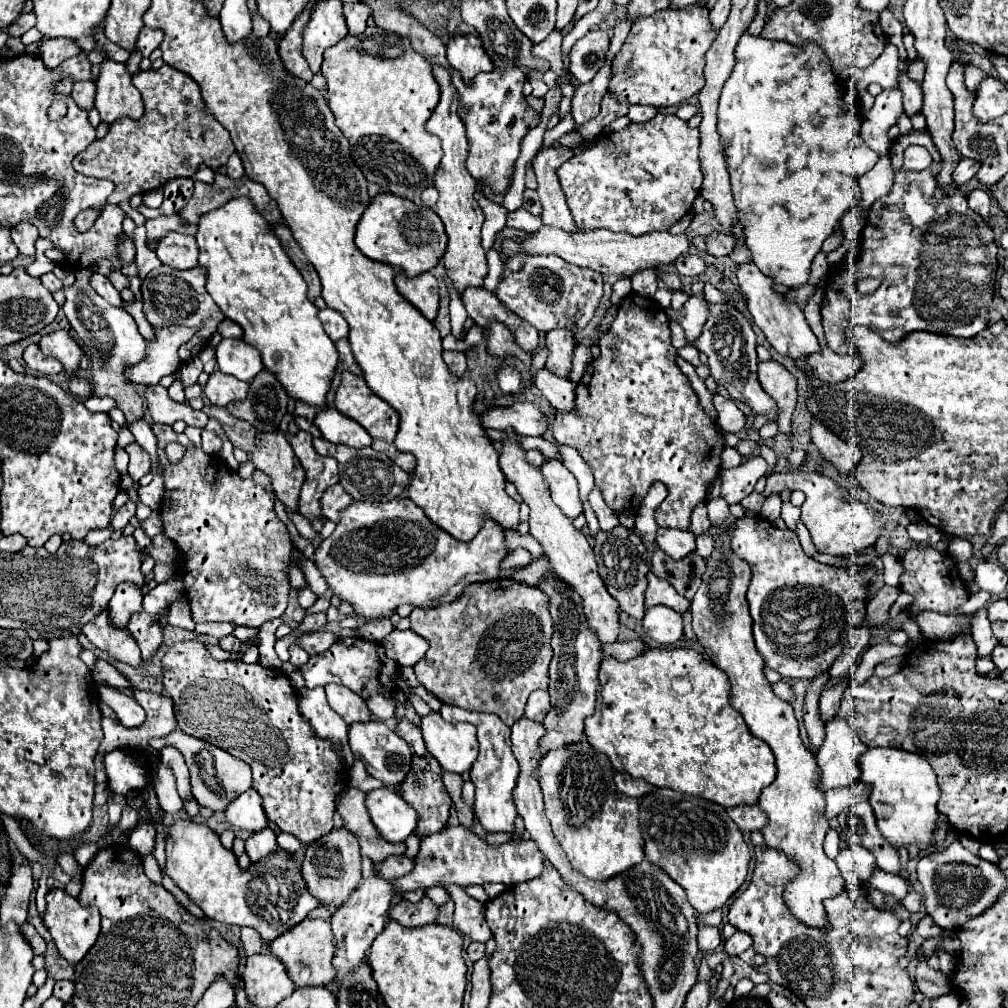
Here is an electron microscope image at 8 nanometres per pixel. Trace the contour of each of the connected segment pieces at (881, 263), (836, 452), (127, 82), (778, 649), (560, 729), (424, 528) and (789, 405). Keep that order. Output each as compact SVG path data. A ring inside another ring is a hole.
M913 131L909 135L901 135L891 147L891 161L895 171L895 181L889 195L877 199L869 211L867 223L863 227L863 251L853 267L855 279L873 277L879 279L881 285L871 295L859 293L857 287L841 285L841 263L831 269L825 285L825 297L821 305L821 321L827 337L827 345L831 351L839 355L857 355L853 345L847 339L847 329L855 325L867 325L875 333L879 333L889 343L899 343L913 331L929 331L939 335L953 337L973 337L989 325L989 305L993 299L995 285L995 269L997 269L997 245L993 237L993 229L987 221L967 207L965 195L957 189L957 185L939 187L937 171L941 169L941 155L937 153L927 131ZM909 145L925 147L933 163L923 171L905 171L903 169L903 151ZM841 301L847 301L849 307L841 307Z
M815 423L811 427L811 437L821 455L833 463L839 471L853 471L861 463L861 449L857 445L845 443L837 435L833 435L823 423Z
M103 61L101 75L97 79L95 109L105 125L111 125L121 117L131 117L133 121L141 119L143 101L123 63Z
M763 519L737 521L731 537L731 549L753 567L747 601L753 619L755 647L763 657L765 665L775 669L781 677L793 677L793 679L813 679L815 675L827 671L847 645L849 631L859 623L863 623L867 607L865 603L867 587L871 585L871 581L875 581L877 571L873 567L865 567L865 571L861 571L859 575L851 575L845 569L835 569L831 565L817 563L805 555L795 531L791 529L781 531Z
M543 557L539 561L533 561L529 567L513 573L515 581L519 581L523 585L539 587L543 593L547 593L549 605L551 605L551 617L555 623L555 633L551 639L551 647L553 647L555 655L549 665L551 711L547 713L547 717L543 721L543 725L547 727L547 733L541 739L543 753L547 753L551 749L565 747L569 743L579 743L585 739L583 721L585 721L585 717L593 715L593 711L595 711L595 691L599 685L597 671L601 665L601 643L599 643L597 635L587 627L579 595L571 587L567 587L565 583L561 583L553 577L543 579L547 569L549 569L547 557Z
M393 499L389 503L351 503L341 511L341 521L335 531L323 539L317 549L317 569L327 579L329 587L343 601L355 605L355 613L367 619L389 617L399 605L413 605L419 609L429 609L437 605L451 603L461 595L461 591L477 581L491 581L499 577L499 563L507 557L505 533L491 519L485 521L475 539L461 543L443 529L435 527L411 499Z
M777 361L759 363L759 383L777 401L779 407L779 433L791 435L791 413L797 405L797 383L795 377Z

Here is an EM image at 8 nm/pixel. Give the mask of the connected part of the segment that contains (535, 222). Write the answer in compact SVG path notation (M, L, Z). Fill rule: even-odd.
M520 208L508 213L506 226L532 233L542 226L542 221L540 216L531 215L525 209Z

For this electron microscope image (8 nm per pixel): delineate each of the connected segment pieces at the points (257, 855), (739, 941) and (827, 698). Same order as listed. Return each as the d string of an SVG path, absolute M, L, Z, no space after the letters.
M267 827L259 833L253 833L251 837L245 839L245 853L249 855L249 859L255 863L267 855L271 855L275 849L279 849L273 831Z
M737 931L733 937L729 937L729 939L725 941L725 953L727 953L729 957L735 957L735 955L743 953L745 949L749 949L751 945L753 945L751 935L747 935L747 933L743 933L743 931Z
M851 675L843 677L841 681L837 681L835 685L831 685L829 689L825 689L821 693L821 699L819 699L819 715L821 715L821 721L825 719L825 723L827 723L827 721L831 721L837 715L837 709L839 709L839 703L841 703L841 695L847 689L849 681L851 681Z

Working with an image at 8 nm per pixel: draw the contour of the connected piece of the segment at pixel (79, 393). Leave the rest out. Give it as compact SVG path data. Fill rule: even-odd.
M69 377L69 391L75 395L75 397L79 397L79 399L87 399L87 397L91 397L91 385L89 385L89 381L87 379L81 379L81 377Z

